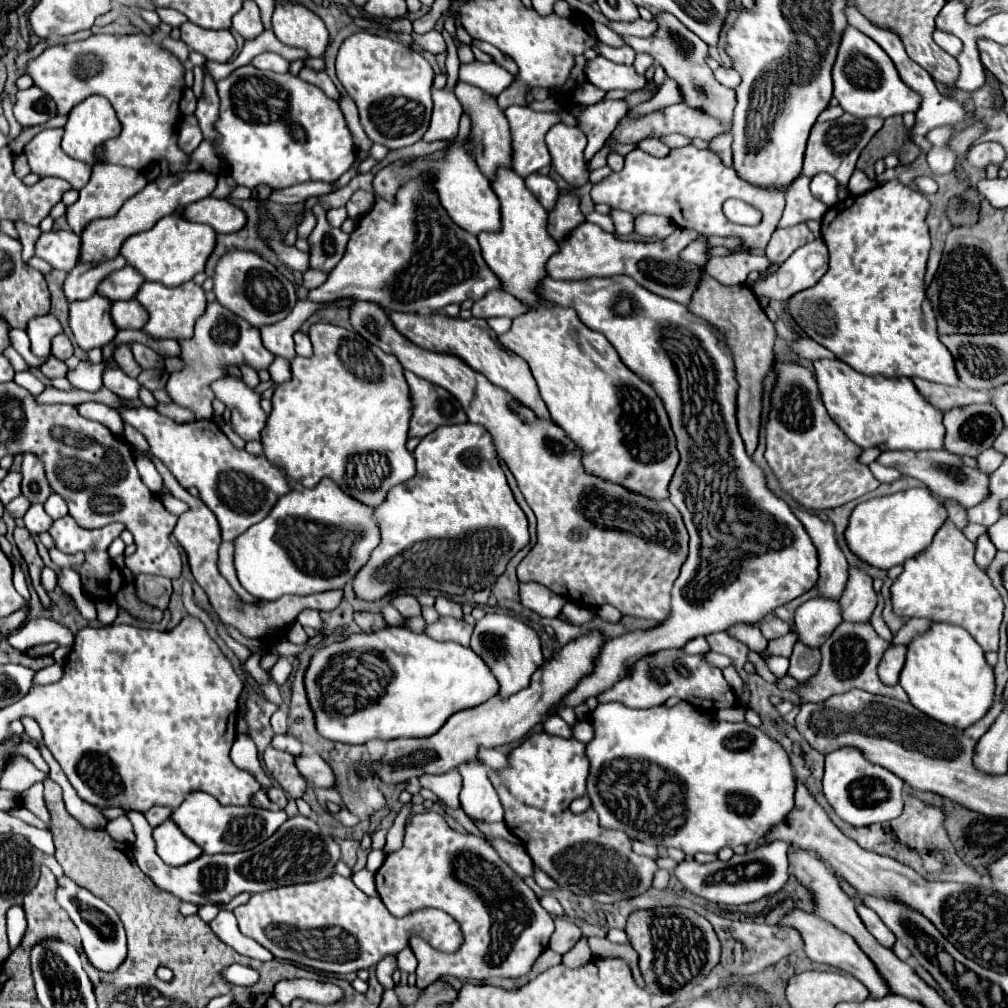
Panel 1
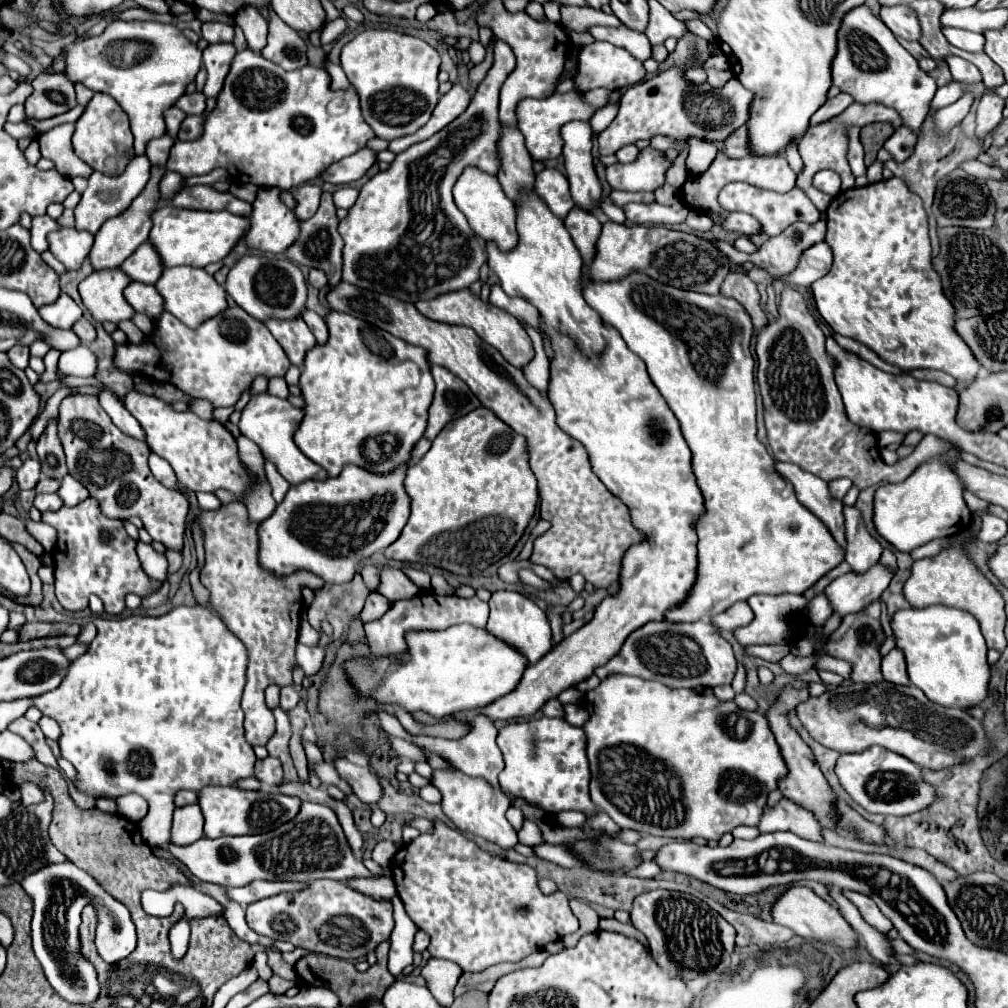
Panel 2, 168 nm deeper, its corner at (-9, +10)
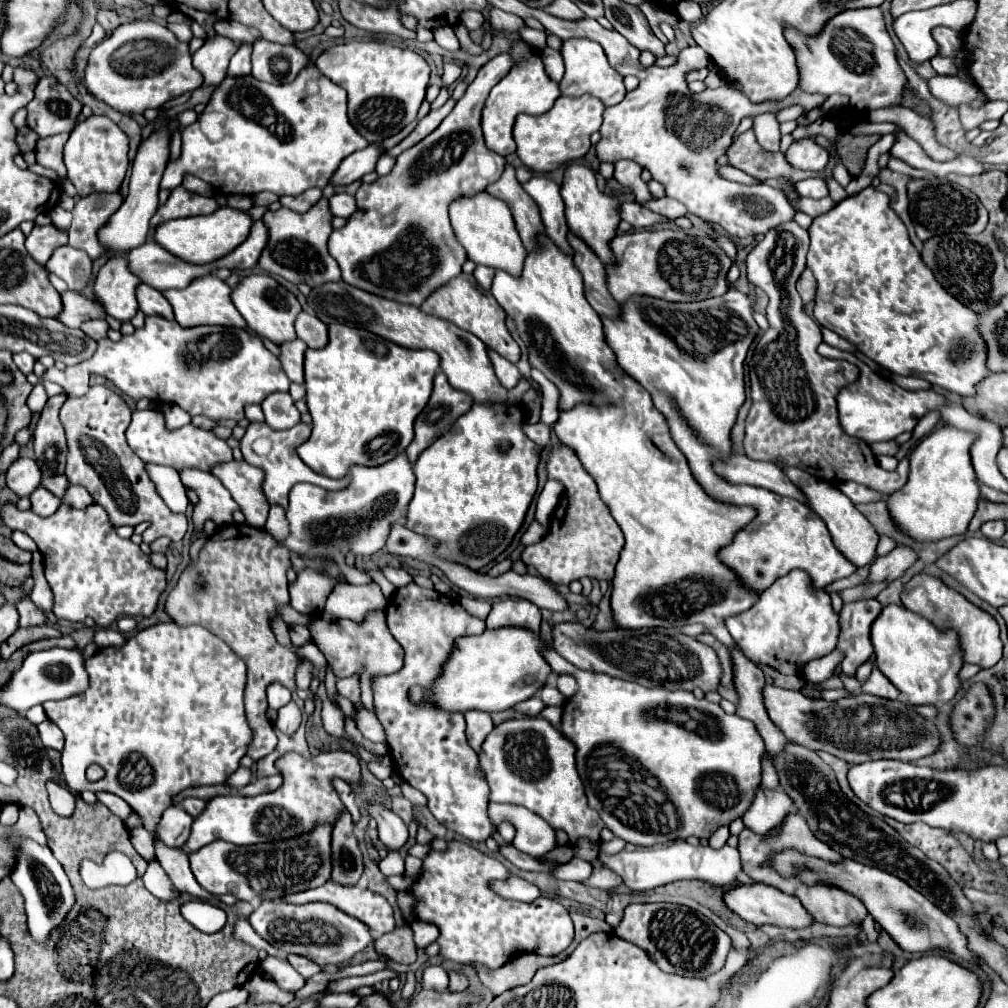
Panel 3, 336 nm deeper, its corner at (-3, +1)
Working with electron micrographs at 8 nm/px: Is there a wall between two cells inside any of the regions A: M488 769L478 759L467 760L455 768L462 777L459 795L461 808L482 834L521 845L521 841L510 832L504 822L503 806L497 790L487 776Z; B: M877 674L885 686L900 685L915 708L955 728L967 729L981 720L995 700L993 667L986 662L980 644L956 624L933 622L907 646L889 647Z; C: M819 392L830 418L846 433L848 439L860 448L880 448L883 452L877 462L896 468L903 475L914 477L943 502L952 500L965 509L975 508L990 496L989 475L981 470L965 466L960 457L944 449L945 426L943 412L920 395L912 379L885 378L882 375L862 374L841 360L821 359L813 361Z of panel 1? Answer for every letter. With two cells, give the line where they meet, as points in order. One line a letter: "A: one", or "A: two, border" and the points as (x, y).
A: two, border (472, 819), (484, 822), (503, 821)
B: two, border (907, 646), (905, 659), (898, 674), (899, 684)
C: two, border (943, 449), (913, 450), (886, 448), (882, 450)

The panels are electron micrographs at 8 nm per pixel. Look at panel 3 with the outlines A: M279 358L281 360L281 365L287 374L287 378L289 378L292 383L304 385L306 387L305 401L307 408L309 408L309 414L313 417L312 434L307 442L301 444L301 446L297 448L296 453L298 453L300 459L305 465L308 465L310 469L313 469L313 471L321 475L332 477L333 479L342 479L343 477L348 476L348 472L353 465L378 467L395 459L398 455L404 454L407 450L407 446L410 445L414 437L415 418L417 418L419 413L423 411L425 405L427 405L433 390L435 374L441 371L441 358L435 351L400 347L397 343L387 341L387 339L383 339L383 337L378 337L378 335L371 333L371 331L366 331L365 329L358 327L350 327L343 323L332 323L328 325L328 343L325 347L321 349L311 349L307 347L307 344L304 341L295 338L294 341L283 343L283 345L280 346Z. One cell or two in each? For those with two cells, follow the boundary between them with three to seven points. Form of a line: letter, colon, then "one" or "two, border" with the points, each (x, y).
A: two, border (308, 348), (303, 356), (304, 384)

